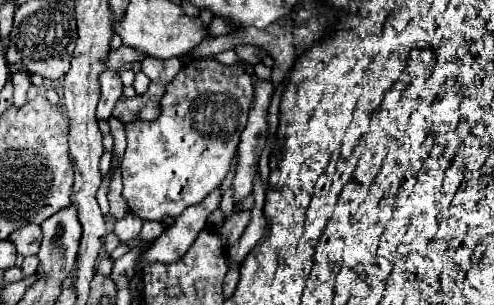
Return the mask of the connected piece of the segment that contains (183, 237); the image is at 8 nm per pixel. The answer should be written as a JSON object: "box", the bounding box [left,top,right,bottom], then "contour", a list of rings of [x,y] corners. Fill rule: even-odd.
{"box":[140,189,220,269],"contour":[[[220,189],[212,191],[202,203],[192,205],[184,209],[174,225],[166,229],[158,239],[150,243],[150,247],[144,251],[140,259],[140,269],[144,269],[148,263],[174,263],[178,261],[194,243],[196,235],[204,229],[208,215],[220,207]]]}

